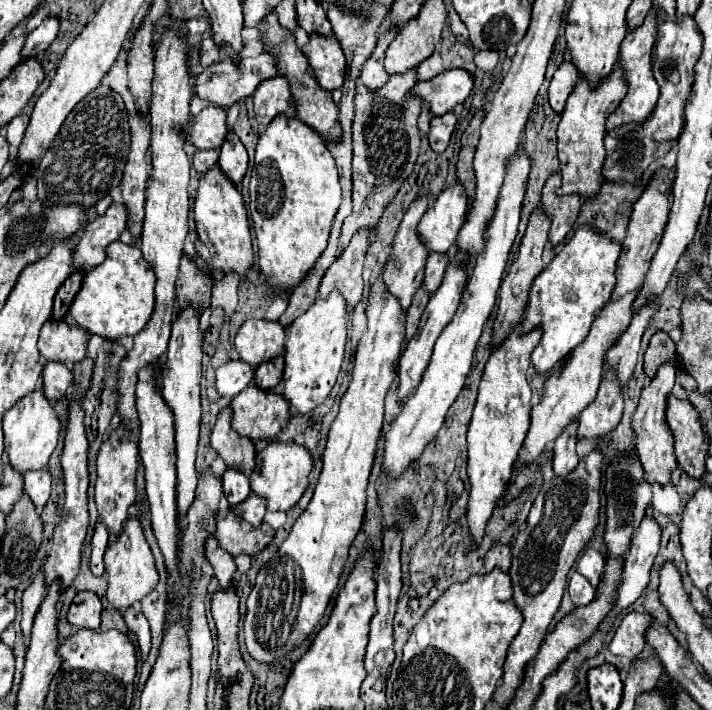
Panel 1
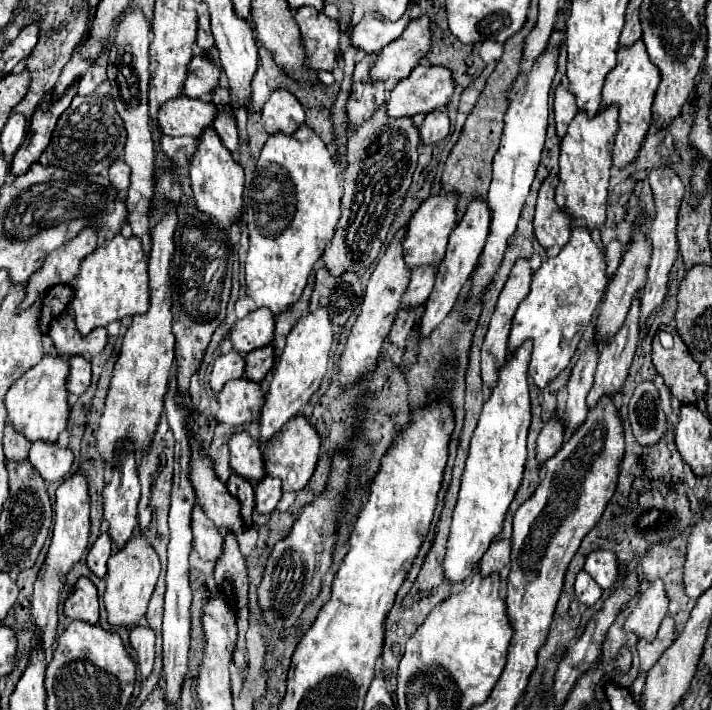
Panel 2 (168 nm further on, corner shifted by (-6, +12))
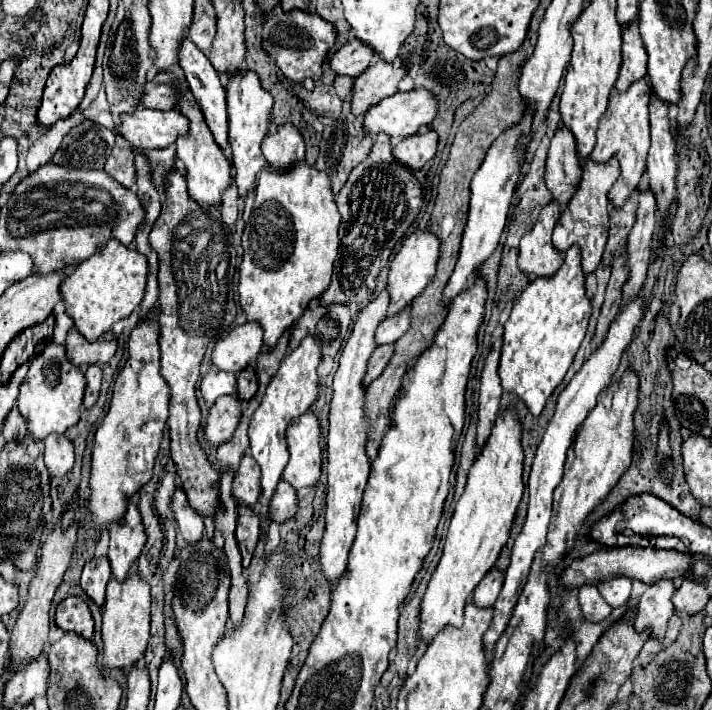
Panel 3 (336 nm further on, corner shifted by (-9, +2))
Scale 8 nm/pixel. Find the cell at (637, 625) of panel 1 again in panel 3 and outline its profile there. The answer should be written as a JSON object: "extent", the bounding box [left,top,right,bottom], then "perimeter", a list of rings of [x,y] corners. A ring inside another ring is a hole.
{"extent":[633,580,675,640],"perimeter":[[[657,580],[645,590],[645,594],[639,600],[637,616],[633,624],[637,632],[651,628],[651,638],[663,640],[667,622],[675,612],[675,606],[671,602],[673,592],[675,586],[671,580]]]}

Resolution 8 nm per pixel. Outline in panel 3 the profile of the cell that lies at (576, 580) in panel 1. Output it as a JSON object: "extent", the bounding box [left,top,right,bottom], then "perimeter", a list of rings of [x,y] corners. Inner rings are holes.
{"extent":[579,584,613,622],"perimeter":[[[583,584],[579,588],[579,604],[581,604],[585,620],[589,620],[589,622],[603,622],[613,612],[613,608],[601,598],[595,584],[591,584],[591,586]]]}

